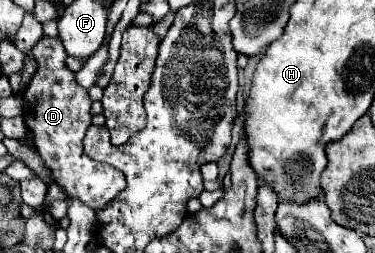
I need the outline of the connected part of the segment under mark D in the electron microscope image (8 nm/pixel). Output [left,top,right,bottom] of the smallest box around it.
[22,37,126,211]

